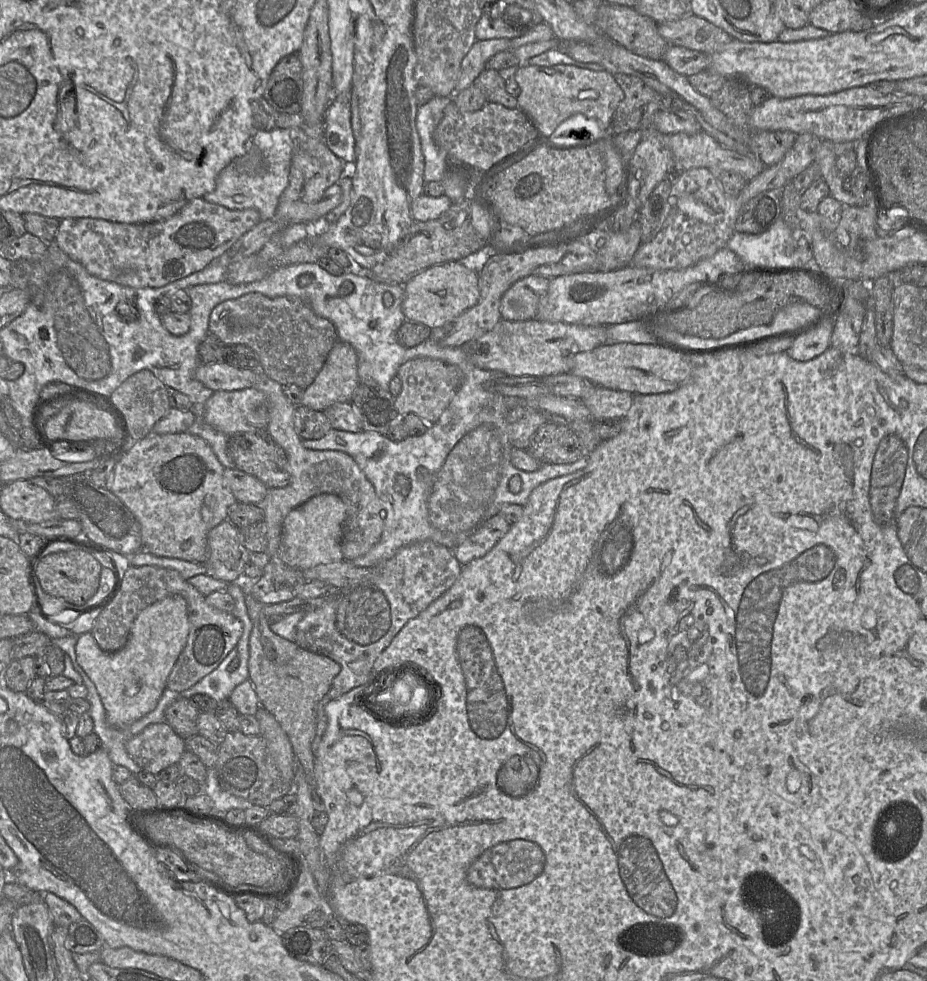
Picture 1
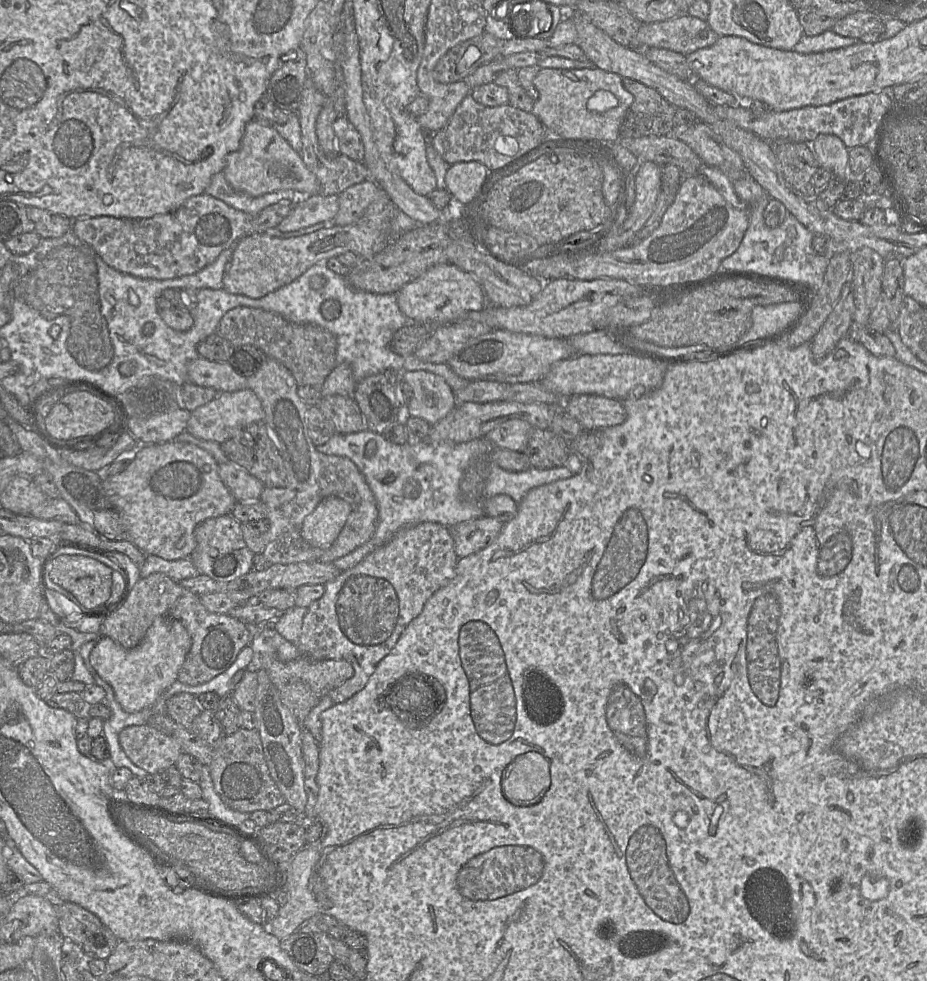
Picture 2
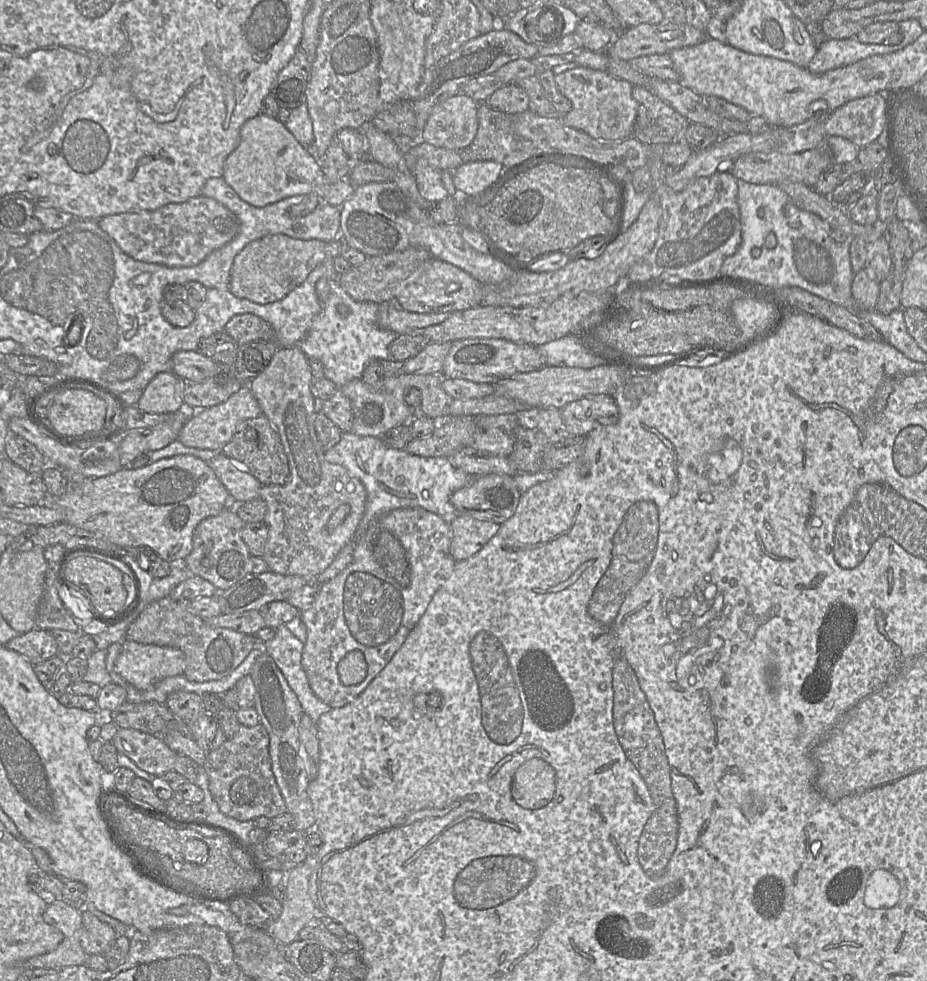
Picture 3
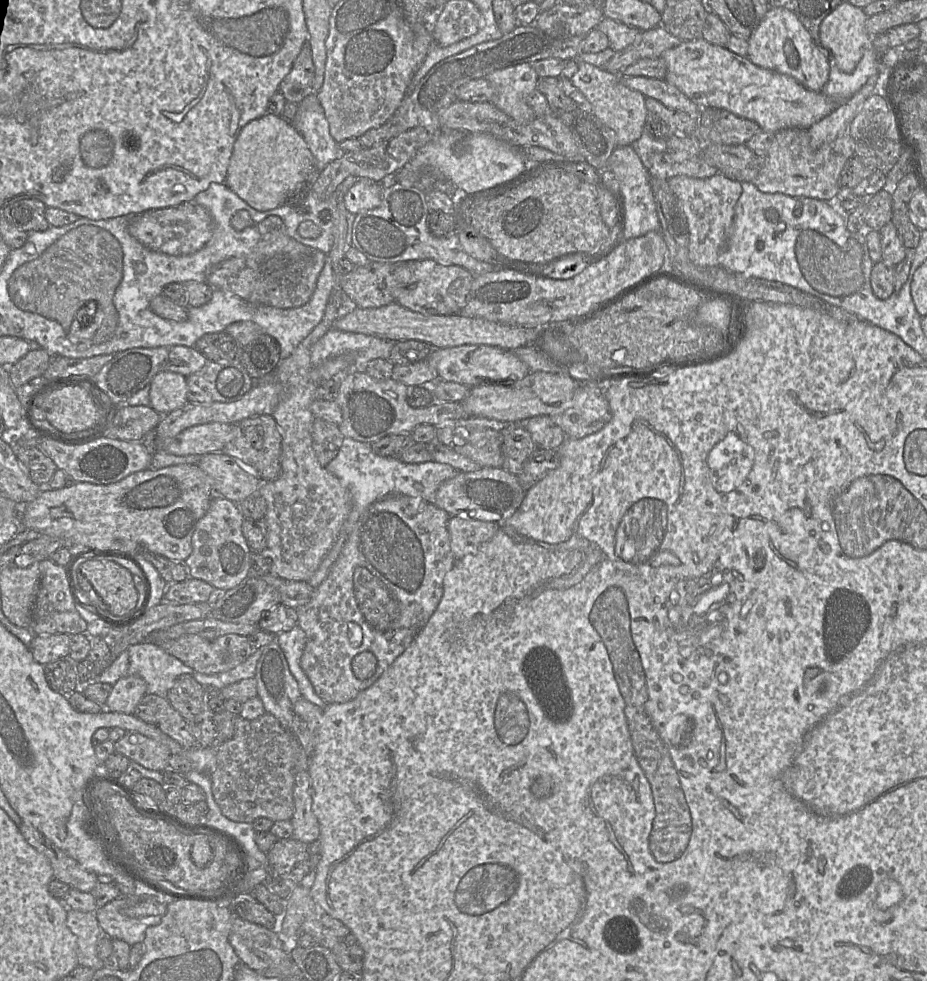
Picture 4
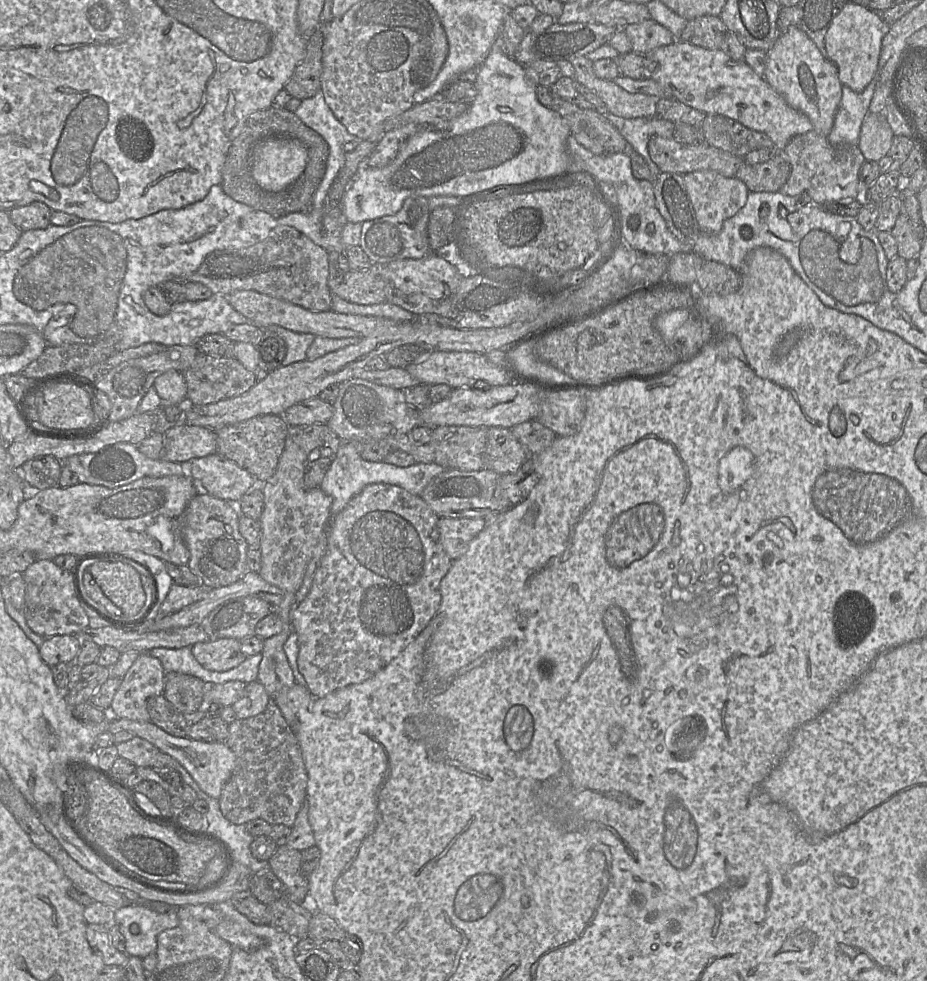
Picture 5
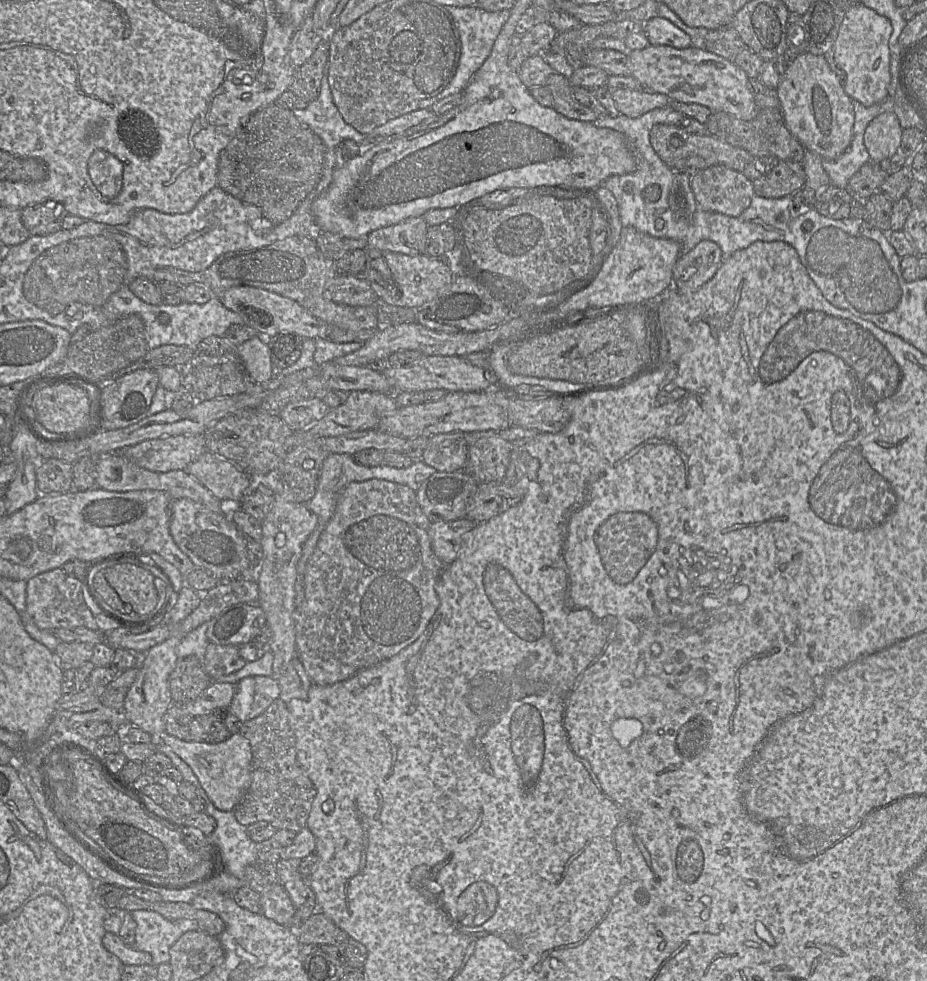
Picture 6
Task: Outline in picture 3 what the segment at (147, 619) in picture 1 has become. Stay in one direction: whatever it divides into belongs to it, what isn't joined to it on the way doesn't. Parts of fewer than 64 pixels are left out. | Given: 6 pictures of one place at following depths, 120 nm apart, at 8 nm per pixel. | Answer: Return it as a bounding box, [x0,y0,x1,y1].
[114,640,185,691]

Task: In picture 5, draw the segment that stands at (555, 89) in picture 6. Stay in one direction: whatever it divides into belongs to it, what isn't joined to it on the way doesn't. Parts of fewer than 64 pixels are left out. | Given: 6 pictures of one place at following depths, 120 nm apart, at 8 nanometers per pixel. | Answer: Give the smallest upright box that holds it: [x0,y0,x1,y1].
[551,96,654,180]

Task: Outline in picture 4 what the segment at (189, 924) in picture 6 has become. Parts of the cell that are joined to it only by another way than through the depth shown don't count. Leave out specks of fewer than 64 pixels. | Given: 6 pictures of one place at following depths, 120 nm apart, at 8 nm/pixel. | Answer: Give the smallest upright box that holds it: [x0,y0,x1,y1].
[95,895,162,946]

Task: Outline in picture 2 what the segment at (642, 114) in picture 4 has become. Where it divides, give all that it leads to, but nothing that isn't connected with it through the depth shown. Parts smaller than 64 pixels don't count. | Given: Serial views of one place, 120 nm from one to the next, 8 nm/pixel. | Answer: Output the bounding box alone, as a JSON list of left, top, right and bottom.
[531,68,634,143]

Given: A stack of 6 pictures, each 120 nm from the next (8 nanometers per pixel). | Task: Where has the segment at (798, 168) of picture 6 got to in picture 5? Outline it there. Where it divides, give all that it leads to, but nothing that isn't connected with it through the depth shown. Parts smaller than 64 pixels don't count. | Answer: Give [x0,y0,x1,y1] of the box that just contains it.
[735,154,791,192]

